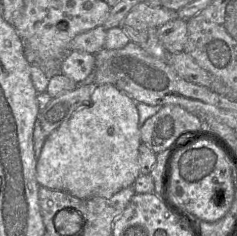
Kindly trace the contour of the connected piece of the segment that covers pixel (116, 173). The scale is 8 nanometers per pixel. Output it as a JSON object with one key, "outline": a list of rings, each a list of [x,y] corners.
{"outline":[[[115,85],[94,86],[89,102],[46,138],[37,160],[37,182],[42,187],[63,191],[80,199],[110,198],[120,190],[133,186],[140,175],[141,143],[136,102]]]}

